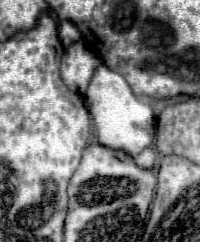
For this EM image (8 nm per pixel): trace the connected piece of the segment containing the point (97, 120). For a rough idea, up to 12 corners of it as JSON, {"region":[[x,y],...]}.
{"region":[[101,65],[85,91],[101,145],[139,155],[155,111]]}

